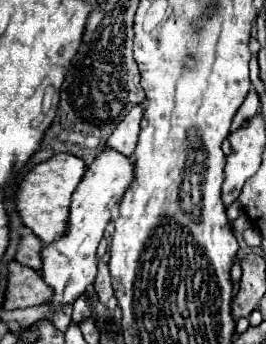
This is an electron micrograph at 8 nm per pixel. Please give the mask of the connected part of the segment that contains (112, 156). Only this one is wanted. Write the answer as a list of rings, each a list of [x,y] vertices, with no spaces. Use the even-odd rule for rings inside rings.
[[[137,105],[133,111],[117,125],[113,135],[107,141],[109,149],[103,149],[101,155],[87,167],[81,183],[77,185],[67,219],[67,231],[57,237],[53,243],[41,249],[41,277],[53,289],[53,295],[47,299],[51,309],[61,309],[63,305],[71,305],[79,295],[87,291],[87,287],[97,277],[97,245],[105,233],[107,223],[111,221],[111,211],[127,191],[133,181],[133,161],[129,159],[135,151],[139,121],[143,115],[143,107]],[[119,151],[119,153],[117,153]],[[127,155],[127,157],[125,157]]]

